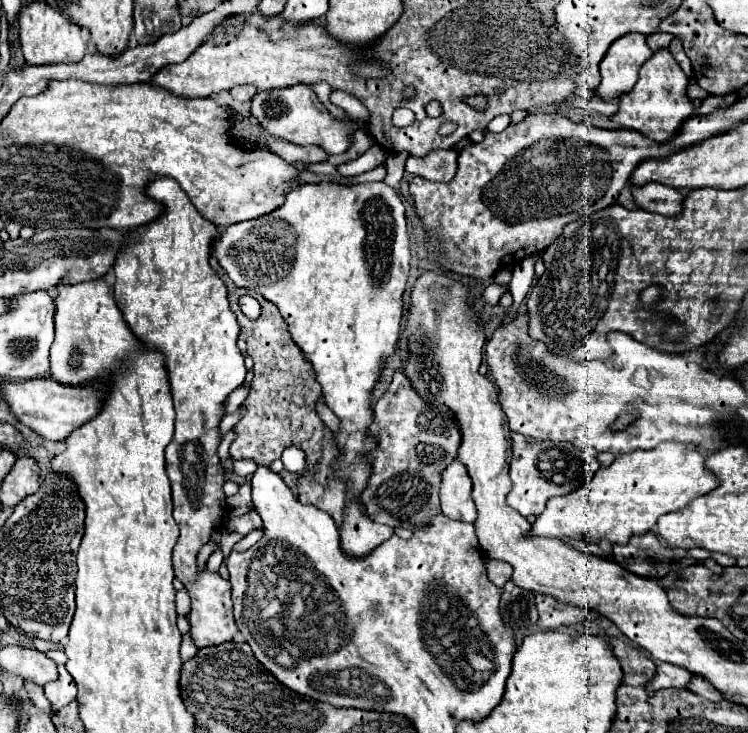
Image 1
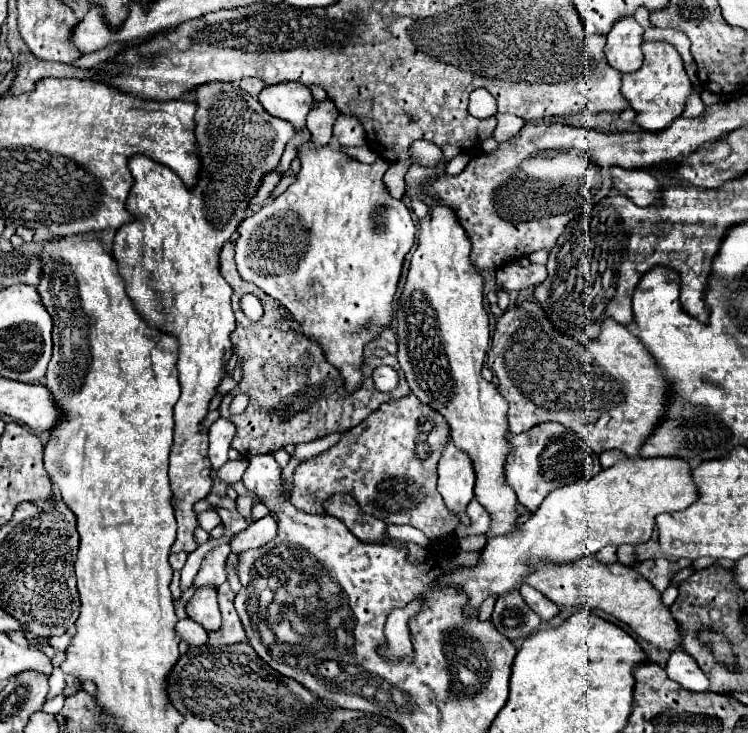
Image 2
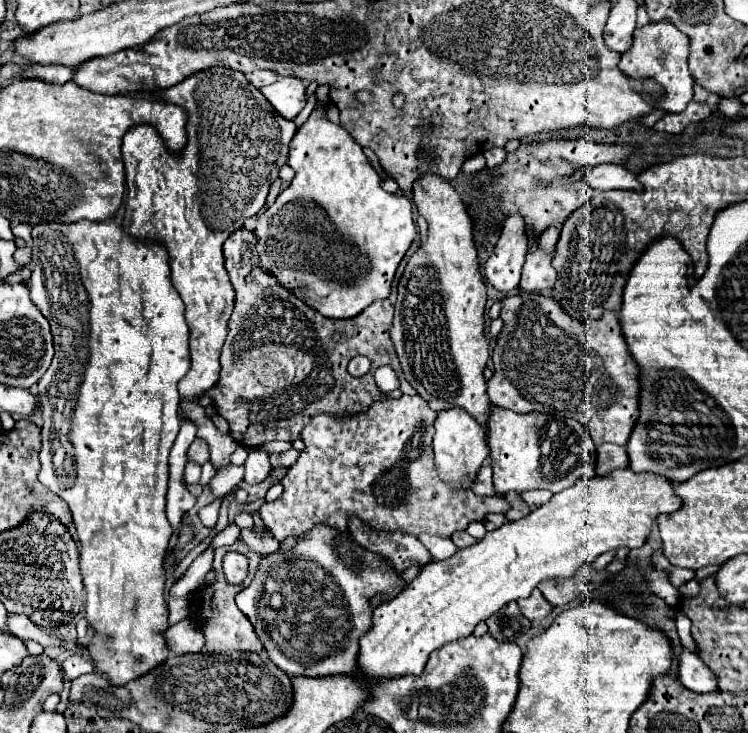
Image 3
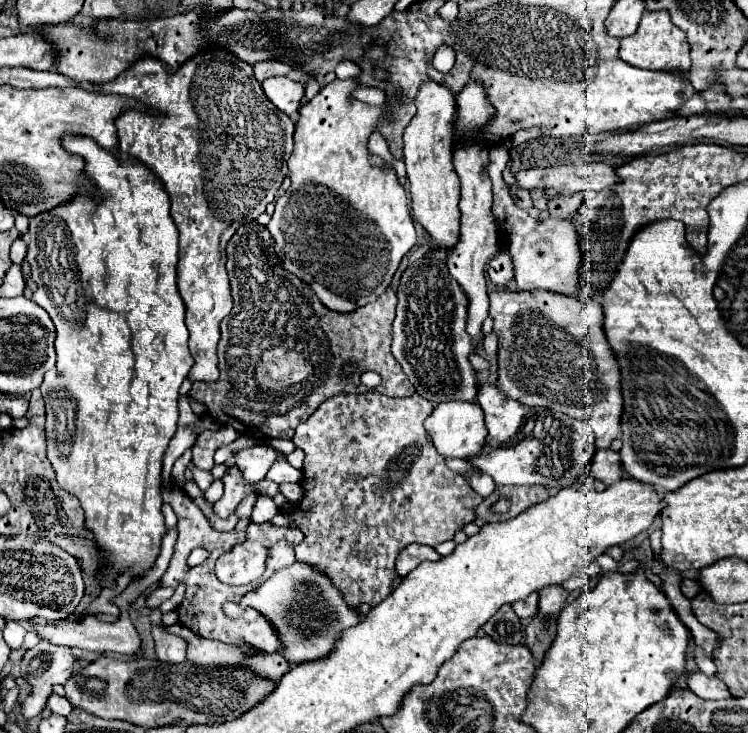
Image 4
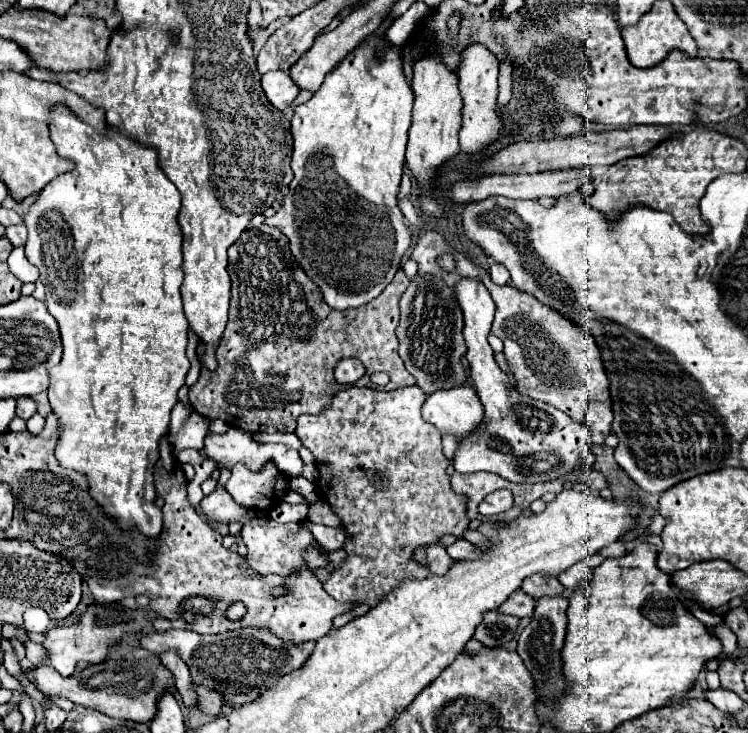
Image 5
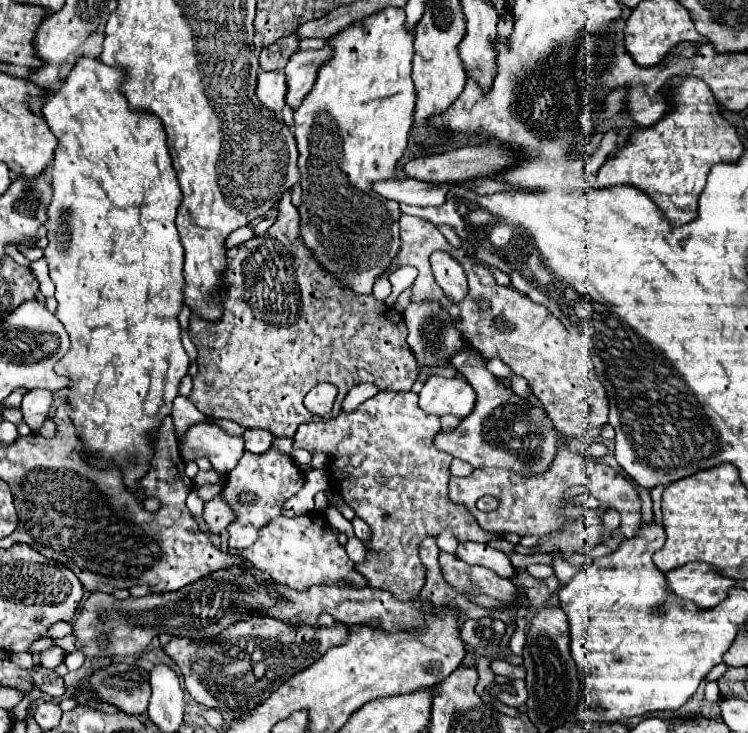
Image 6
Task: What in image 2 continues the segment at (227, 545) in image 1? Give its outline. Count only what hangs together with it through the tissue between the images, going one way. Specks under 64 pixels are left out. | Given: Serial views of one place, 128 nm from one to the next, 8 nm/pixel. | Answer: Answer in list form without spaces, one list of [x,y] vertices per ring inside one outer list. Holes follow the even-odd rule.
[[[222,536],[222,538],[218,538],[218,540],[208,540],[206,544],[202,544],[202,546],[198,546],[190,556],[188,556],[188,560],[186,560],[186,566],[182,568],[182,578],[180,578],[180,588],[182,588],[182,592],[186,592],[190,586],[192,586],[192,582],[194,582],[194,576],[198,574],[198,570],[200,570],[200,564],[202,564],[202,560],[206,558],[206,554],[212,550],[212,548],[216,548],[216,546],[220,546],[220,544],[228,544],[231,539],[228,536]]]

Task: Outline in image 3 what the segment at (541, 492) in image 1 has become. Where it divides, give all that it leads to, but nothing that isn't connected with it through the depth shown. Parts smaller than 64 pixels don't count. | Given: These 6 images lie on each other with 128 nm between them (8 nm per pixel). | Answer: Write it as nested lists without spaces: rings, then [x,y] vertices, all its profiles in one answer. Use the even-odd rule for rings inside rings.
[[[492,406],[490,418],[488,418],[488,430],[490,430],[490,466],[494,470],[494,490],[498,494],[504,492],[524,492],[534,488],[548,488],[552,492],[566,490],[568,486],[574,486],[580,478],[588,474],[594,476],[596,468],[596,446],[588,434],[588,430],[572,418],[566,416],[550,416],[542,412],[528,412],[528,414],[516,414],[508,408]]]

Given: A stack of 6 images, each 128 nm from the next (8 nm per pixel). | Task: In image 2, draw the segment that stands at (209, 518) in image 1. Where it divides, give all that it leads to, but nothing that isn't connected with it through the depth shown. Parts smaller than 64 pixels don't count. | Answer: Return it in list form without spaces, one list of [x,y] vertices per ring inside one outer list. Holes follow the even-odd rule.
[[[208,82],[198,86],[194,92],[196,110],[196,144],[198,144],[198,160],[200,172],[198,182],[194,188],[188,188],[180,176],[176,176],[168,166],[154,162],[144,154],[136,154],[130,158],[128,168],[132,172],[134,184],[130,196],[126,200],[126,210],[134,220],[124,224],[114,238],[114,254],[120,264],[120,274],[126,280],[128,296],[132,298],[136,310],[148,324],[156,324],[164,332],[170,332],[180,342],[178,354],[178,372],[180,372],[180,386],[182,394],[174,406],[174,446],[170,452],[170,486],[174,496],[178,498],[176,504],[176,522],[178,522],[178,538],[172,544],[172,552],[192,552],[196,550],[194,542],[194,528],[198,520],[192,512],[194,502],[208,496],[212,488],[210,478],[210,462],[208,458],[208,434],[200,432],[200,422],[208,412],[208,404],[216,392],[216,386],[226,374],[226,362],[232,356],[232,342],[230,332],[234,330],[234,312],[230,306],[232,286],[220,276],[220,248],[226,240],[236,232],[240,222],[246,218],[246,210],[250,206],[252,196],[256,196],[256,188],[266,172],[278,166],[278,160],[294,134],[294,126],[286,120],[274,118],[272,114],[264,112],[254,96],[240,92],[234,82]],[[204,586],[200,588],[186,604],[186,612],[188,616],[202,624],[208,632],[210,630],[218,630],[222,616],[218,610],[218,600],[216,600],[216,588],[214,586]]]

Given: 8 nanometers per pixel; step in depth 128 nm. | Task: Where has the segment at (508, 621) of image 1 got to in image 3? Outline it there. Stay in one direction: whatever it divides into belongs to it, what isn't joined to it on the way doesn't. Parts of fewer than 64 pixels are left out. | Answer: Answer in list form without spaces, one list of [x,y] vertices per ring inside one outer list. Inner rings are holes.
[[[508,602],[506,606],[502,606],[486,620],[486,624],[488,632],[498,642],[516,642],[524,632],[530,630],[530,620],[522,616],[516,602]]]

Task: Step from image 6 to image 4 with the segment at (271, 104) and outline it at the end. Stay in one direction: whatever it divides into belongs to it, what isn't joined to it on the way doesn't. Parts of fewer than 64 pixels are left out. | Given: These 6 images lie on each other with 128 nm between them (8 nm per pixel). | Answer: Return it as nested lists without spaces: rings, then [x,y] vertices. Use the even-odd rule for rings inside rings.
[[[274,76],[262,82],[262,88],[268,96],[268,100],[282,112],[292,114],[300,108],[302,96],[304,96],[304,86],[300,82],[294,82],[286,76]]]

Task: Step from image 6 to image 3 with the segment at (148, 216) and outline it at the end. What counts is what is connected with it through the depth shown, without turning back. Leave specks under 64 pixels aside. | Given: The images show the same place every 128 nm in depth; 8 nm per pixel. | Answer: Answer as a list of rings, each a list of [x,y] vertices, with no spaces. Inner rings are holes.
[[[118,218],[102,220],[102,222],[42,222],[32,228],[32,278],[28,282],[30,298],[46,316],[52,328],[54,338],[54,360],[46,374],[38,382],[38,400],[44,412],[42,424],[42,448],[40,448],[40,462],[42,470],[38,480],[56,492],[72,510],[74,526],[78,538],[82,542],[80,550],[80,572],[84,578],[86,590],[86,618],[88,624],[94,628],[94,638],[88,644],[90,656],[98,672],[108,674],[110,682],[116,686],[124,686],[126,682],[146,674],[156,664],[162,664],[168,656],[166,642],[162,632],[168,628],[168,608],[164,602],[164,568],[162,560],[168,548],[168,540],[172,536],[172,526],[166,520],[166,490],[168,490],[168,456],[170,448],[176,440],[180,428],[180,394],[178,394],[178,380],[190,368],[190,346],[188,346],[188,324],[184,318],[184,302],[180,294],[172,288],[170,282],[170,260],[168,250],[164,244],[156,244],[154,240],[136,240],[124,232],[124,226]]]

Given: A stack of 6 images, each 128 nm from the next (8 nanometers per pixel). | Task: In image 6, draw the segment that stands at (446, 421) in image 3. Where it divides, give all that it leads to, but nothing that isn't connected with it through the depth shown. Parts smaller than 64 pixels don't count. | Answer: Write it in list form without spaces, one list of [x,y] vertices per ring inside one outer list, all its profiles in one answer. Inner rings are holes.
[[[430,376],[420,390],[420,408],[426,414],[456,414],[460,418],[468,416],[474,410],[476,394],[472,386],[462,378],[444,378]]]

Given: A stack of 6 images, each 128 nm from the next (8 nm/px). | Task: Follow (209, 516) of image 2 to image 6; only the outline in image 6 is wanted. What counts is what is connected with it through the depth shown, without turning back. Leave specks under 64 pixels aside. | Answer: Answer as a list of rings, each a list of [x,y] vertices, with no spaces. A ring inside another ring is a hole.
[[[270,448],[264,454],[252,454],[252,452],[244,452],[244,456],[240,458],[240,462],[236,464],[236,468],[232,468],[226,478],[224,478],[224,486],[222,486],[222,498],[230,504],[232,512],[236,514],[236,520],[228,526],[228,546],[230,550],[242,550],[248,548],[256,542],[256,536],[260,534],[260,528],[264,528],[264,524],[272,522],[276,516],[282,514],[284,502],[290,500],[292,496],[296,496],[302,486],[306,482],[306,476],[296,468],[294,458],[286,452],[280,452],[278,448]],[[250,490],[256,494],[256,504],[254,506],[242,506],[238,504],[238,494]]]

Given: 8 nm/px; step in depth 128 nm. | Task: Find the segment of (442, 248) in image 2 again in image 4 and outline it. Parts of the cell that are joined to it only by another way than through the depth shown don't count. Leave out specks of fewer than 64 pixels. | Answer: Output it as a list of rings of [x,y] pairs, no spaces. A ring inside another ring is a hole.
[[[428,80],[420,86],[414,102],[418,112],[404,130],[404,162],[410,182],[412,214],[414,220],[428,230],[440,248],[450,250],[458,242],[460,234],[460,178],[456,176],[452,164],[456,98],[454,92],[450,92],[444,84]],[[422,258],[412,262],[400,278],[398,306],[392,324],[392,354],[414,384],[416,392],[430,402],[474,400],[478,386],[468,354],[474,350],[466,334],[468,300],[440,260]]]

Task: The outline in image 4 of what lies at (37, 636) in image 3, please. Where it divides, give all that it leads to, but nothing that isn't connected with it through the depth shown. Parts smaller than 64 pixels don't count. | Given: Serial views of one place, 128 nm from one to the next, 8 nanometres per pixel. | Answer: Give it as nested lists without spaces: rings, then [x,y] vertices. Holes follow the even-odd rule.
[[[86,616],[84,620],[78,622],[68,622],[68,624],[34,624],[32,620],[28,622],[42,638],[48,638],[54,644],[62,646],[72,646],[72,648],[82,648],[82,650],[92,650],[92,652],[120,652],[120,654],[138,654],[142,650],[142,638],[140,632],[132,626],[130,616],[128,618],[118,618],[118,622],[108,624],[100,622],[94,616]]]

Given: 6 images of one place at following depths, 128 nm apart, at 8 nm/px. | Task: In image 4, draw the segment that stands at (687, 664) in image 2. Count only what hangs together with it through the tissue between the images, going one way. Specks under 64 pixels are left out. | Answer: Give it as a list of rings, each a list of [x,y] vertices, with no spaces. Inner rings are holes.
[[[692,672],[688,676],[688,688],[704,700],[728,700],[728,698],[732,698],[732,694],[728,692],[728,688],[724,686],[722,680],[708,678],[702,672]]]

